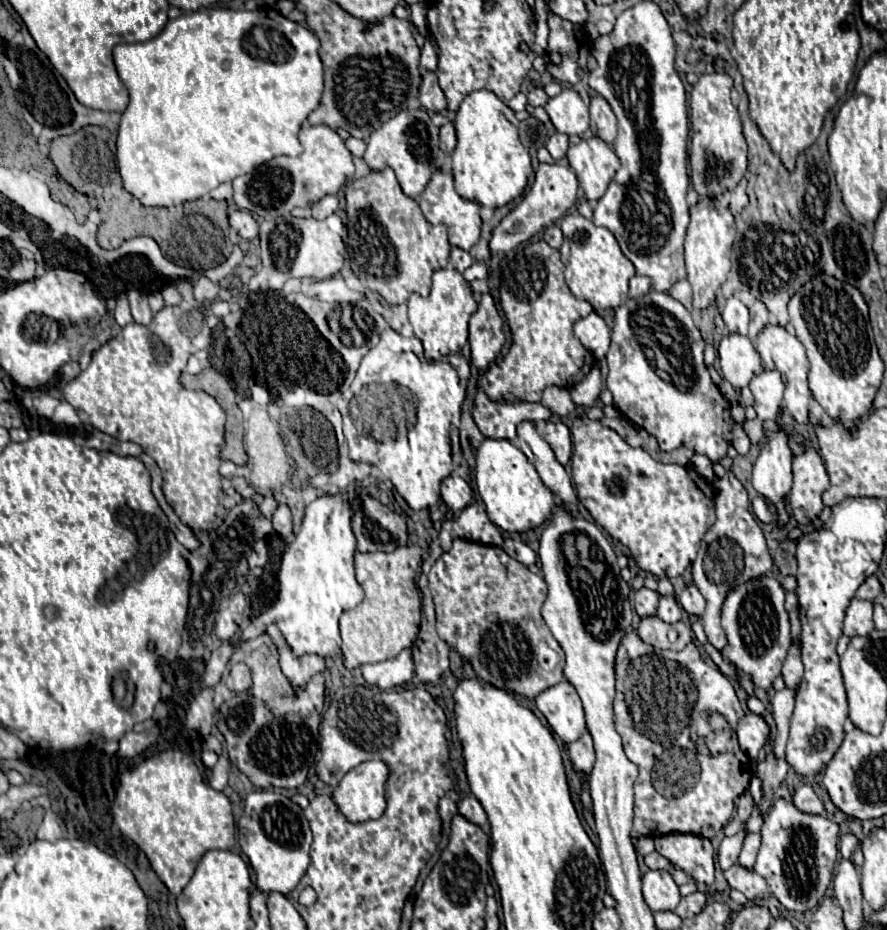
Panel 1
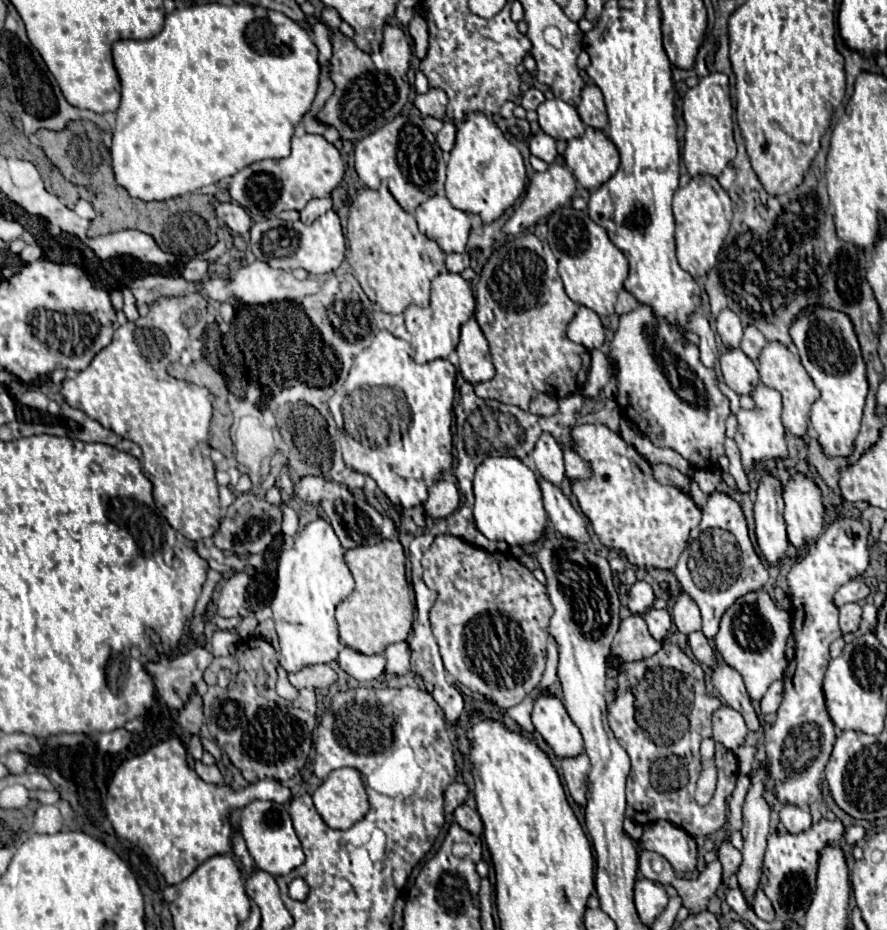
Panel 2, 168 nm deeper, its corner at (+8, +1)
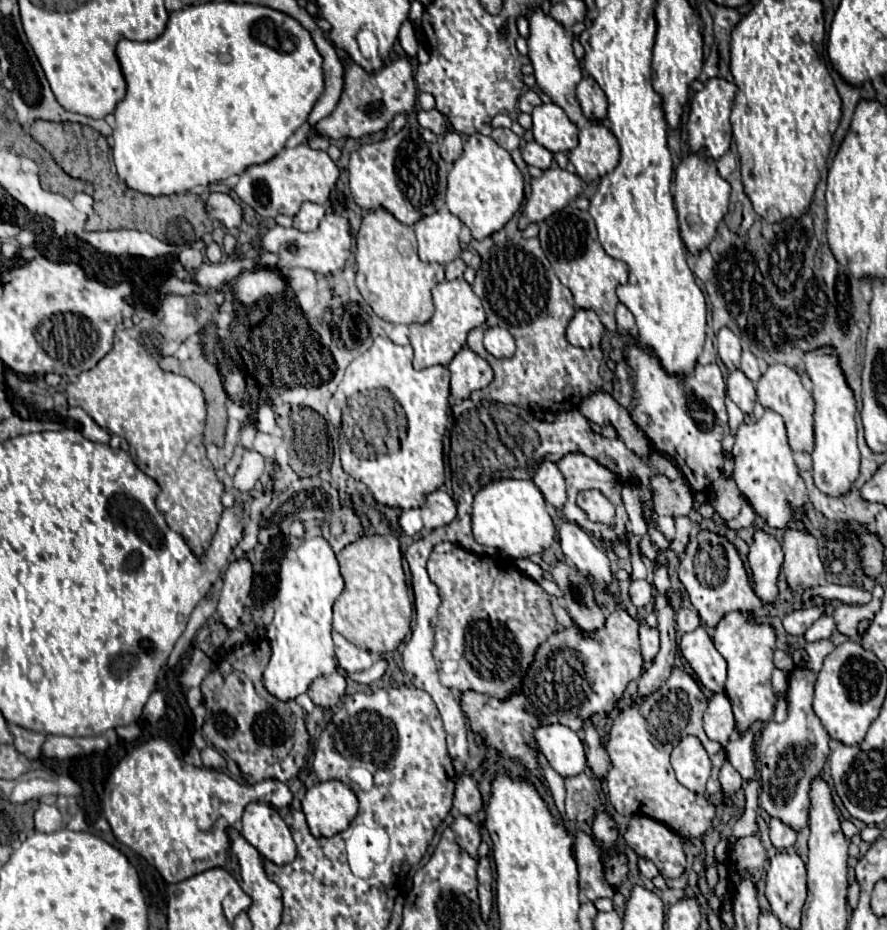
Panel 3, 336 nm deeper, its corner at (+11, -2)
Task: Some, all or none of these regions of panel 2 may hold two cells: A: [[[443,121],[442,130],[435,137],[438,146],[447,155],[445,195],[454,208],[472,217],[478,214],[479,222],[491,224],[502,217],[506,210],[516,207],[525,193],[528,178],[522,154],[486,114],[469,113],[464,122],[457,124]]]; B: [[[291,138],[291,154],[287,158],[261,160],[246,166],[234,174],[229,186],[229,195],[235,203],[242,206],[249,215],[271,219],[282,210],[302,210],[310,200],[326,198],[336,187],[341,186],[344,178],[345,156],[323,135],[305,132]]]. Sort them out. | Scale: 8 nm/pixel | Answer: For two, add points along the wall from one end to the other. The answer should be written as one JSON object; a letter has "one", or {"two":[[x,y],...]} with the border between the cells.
{"A":{"two":[[456,124],[454,145],[448,154]]},"B":"one"}

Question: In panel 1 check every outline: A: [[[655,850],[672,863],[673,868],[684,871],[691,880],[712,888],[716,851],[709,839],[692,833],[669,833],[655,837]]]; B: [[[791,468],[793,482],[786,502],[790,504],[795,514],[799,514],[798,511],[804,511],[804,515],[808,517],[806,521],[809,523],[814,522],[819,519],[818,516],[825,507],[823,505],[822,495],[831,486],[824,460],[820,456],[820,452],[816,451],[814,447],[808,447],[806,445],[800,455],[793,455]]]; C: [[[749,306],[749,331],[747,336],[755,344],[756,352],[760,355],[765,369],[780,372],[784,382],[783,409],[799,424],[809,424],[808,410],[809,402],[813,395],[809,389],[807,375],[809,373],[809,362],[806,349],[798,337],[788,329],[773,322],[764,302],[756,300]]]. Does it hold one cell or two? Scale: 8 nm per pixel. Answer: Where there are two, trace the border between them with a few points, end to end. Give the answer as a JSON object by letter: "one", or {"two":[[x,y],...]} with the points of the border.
{"A":"one","B":"one","C":{"two":[[773,322],[767,323],[757,333],[755,342]]}}

